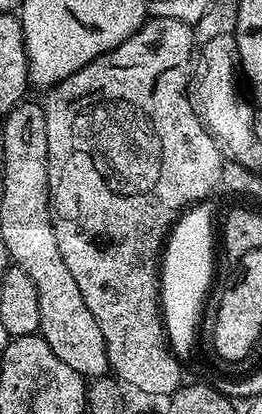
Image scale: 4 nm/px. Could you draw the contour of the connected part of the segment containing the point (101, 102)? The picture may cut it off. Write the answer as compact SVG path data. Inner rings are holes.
M150 18L143 24L132 38L120 42L116 50L97 56L92 62L85 64L76 74L64 78L45 93L44 107L46 110L46 137L48 138L48 186L50 187L50 214L54 218L54 233L60 246L60 258L64 258L64 266L76 278L76 286L80 286L80 294L84 294L84 302L88 310L92 310L92 318L96 318L100 326L100 334L104 334L104 342L110 358L113 375L123 385L136 392L147 392L155 398L169 398L178 391L182 376L179 357L175 356L168 341L166 327L163 324L162 306L160 303L160 257L171 229L179 216L188 208L205 201L213 188L219 187L218 179L222 173L224 161L214 151L210 140L206 139L202 130L195 124L194 116L187 108L186 99L182 96L186 79L186 62L189 55L190 42L194 39L194 28L184 22L176 22L176 18Z

